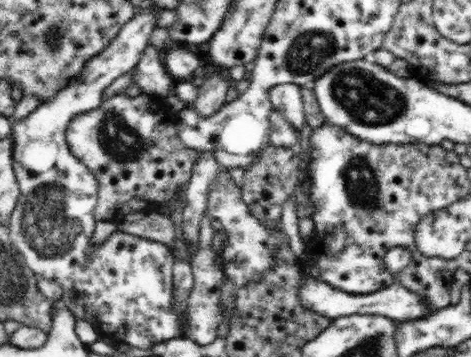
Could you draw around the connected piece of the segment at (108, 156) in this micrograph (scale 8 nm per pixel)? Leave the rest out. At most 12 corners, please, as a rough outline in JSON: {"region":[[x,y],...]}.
{"region":[[128,92],[69,122],[95,220],[186,188],[200,151],[165,99]]}

